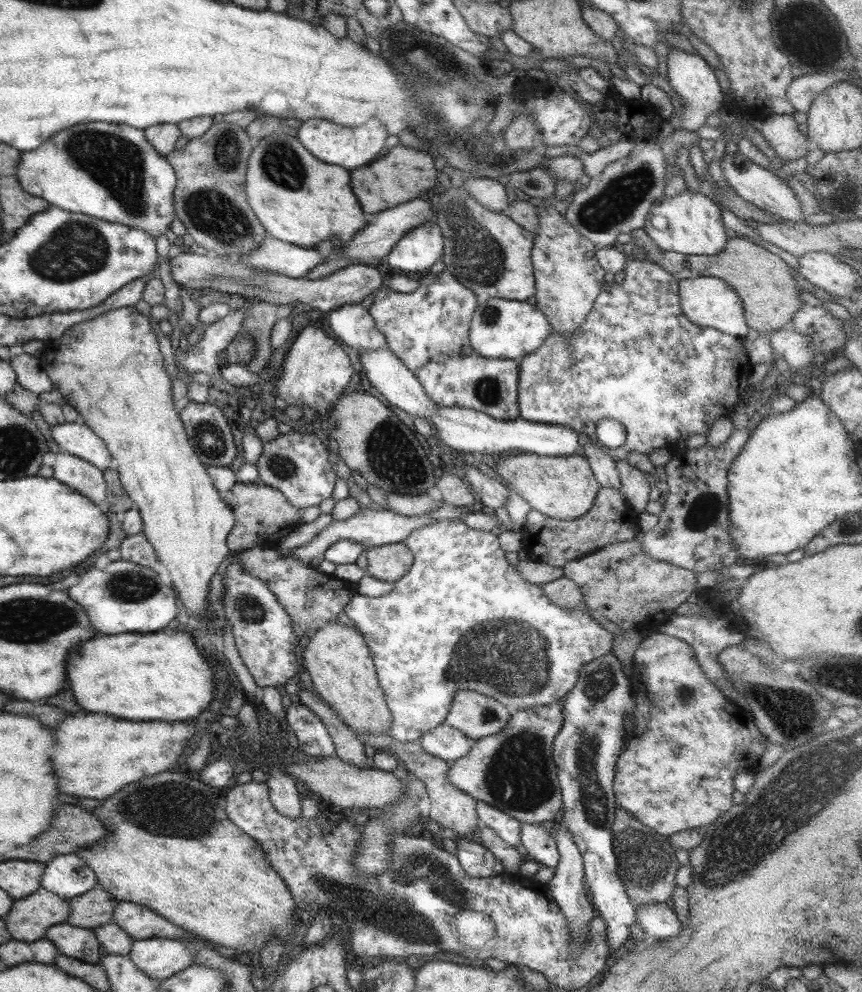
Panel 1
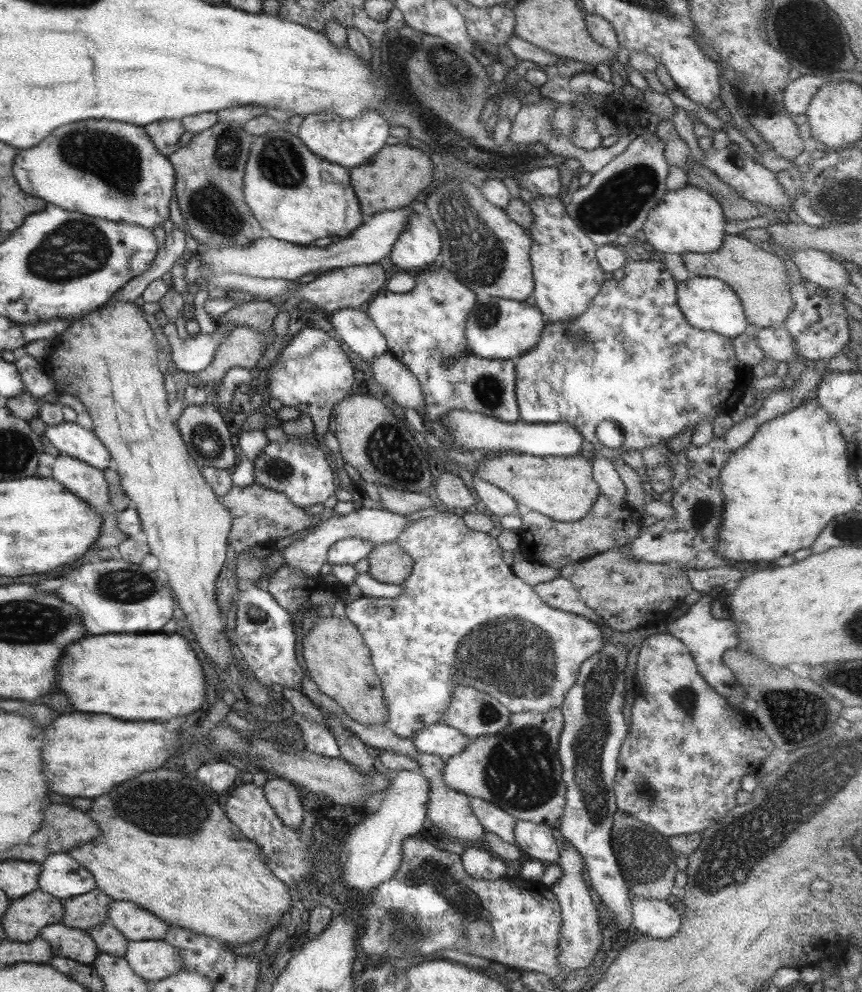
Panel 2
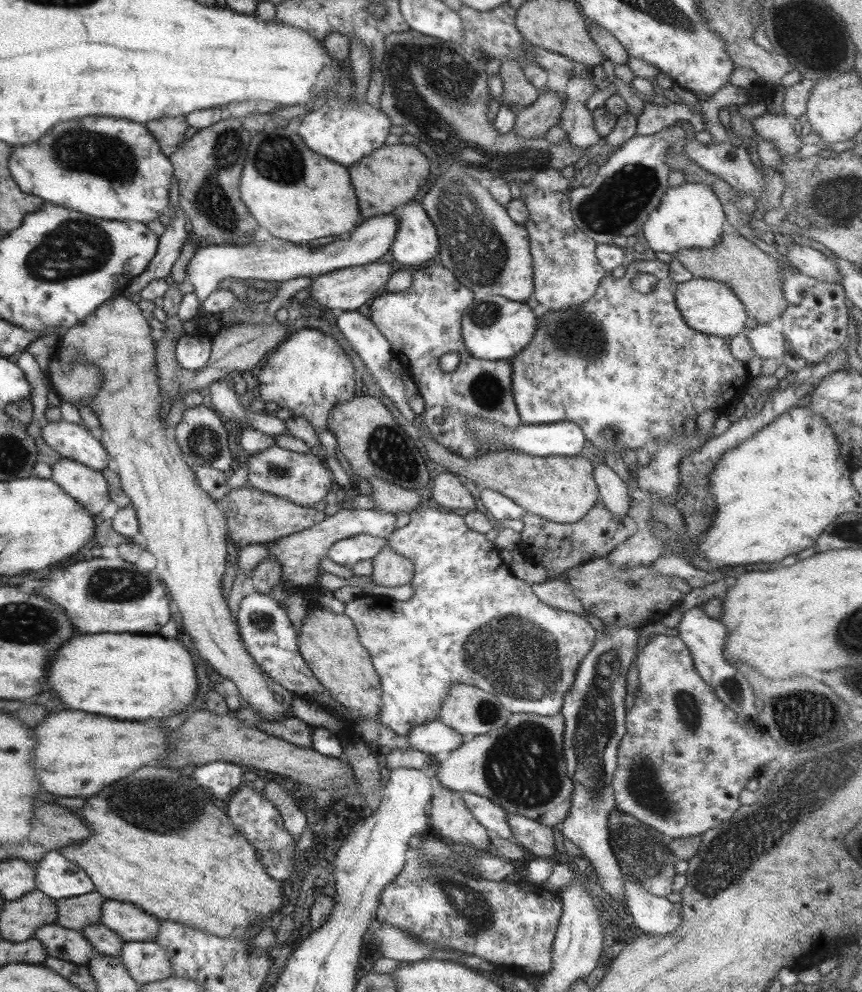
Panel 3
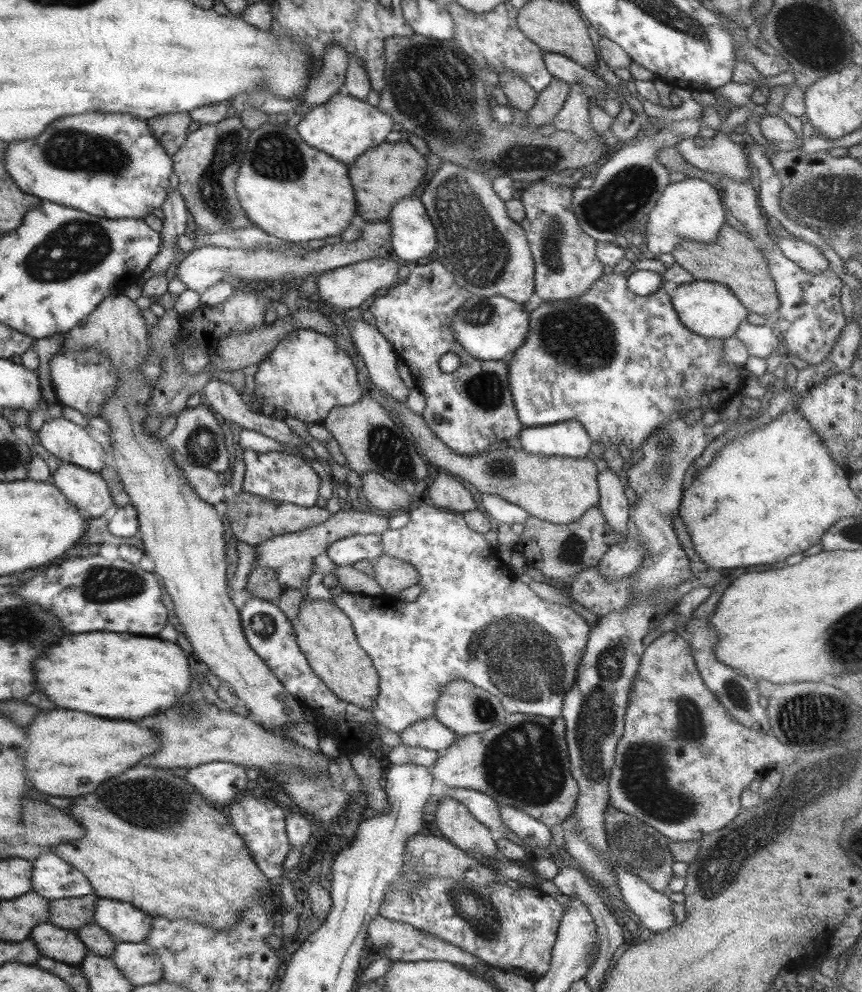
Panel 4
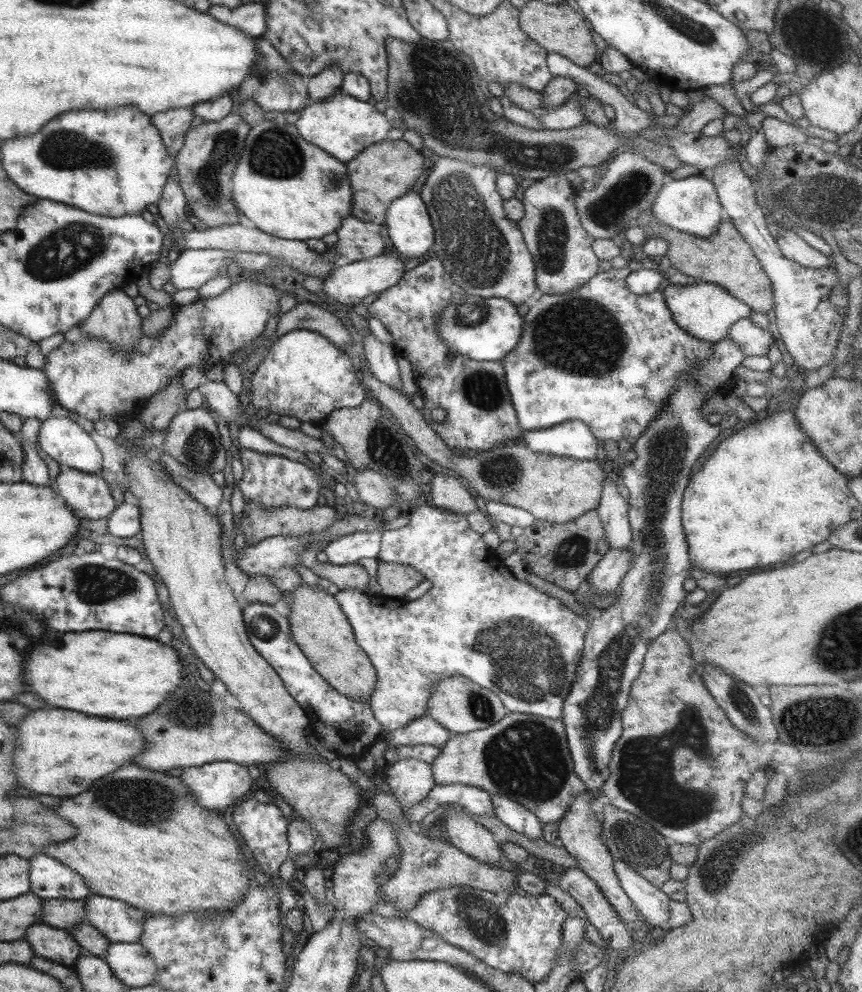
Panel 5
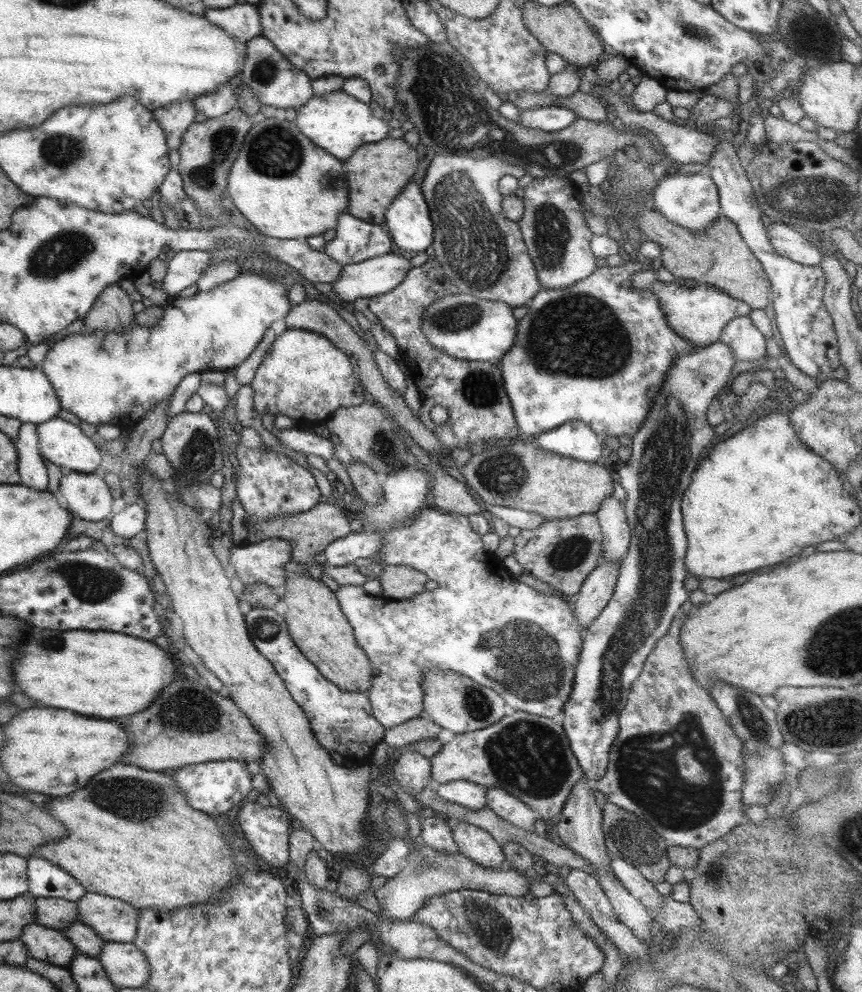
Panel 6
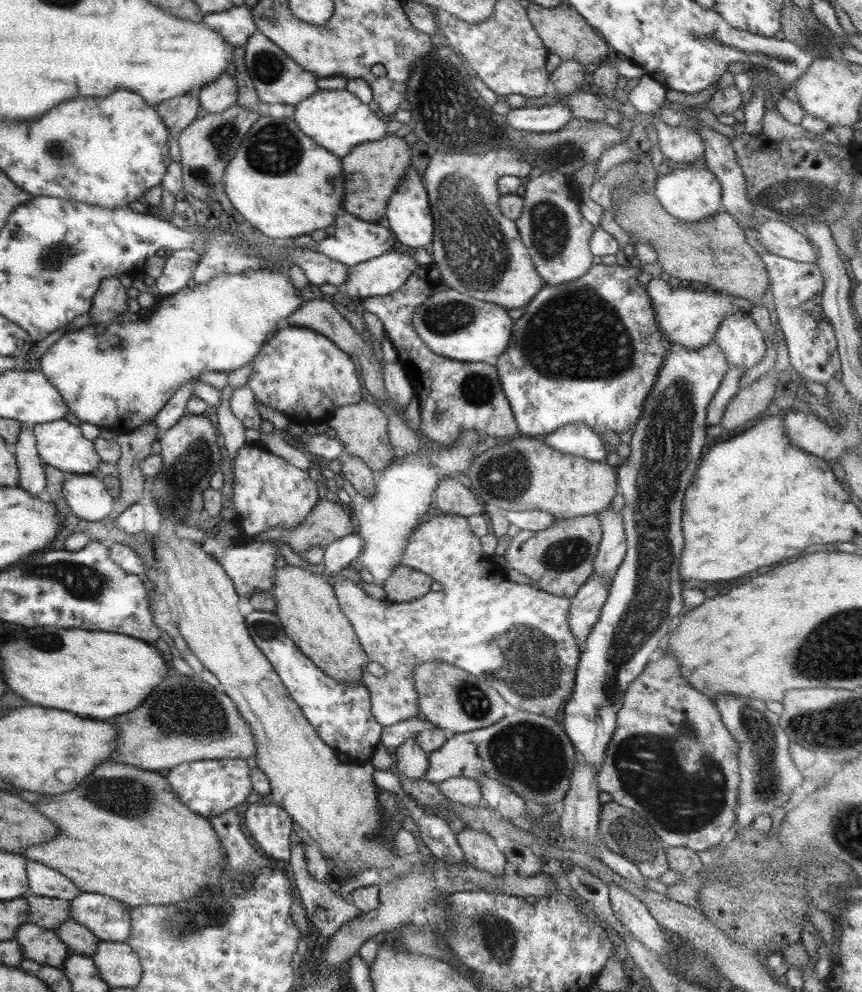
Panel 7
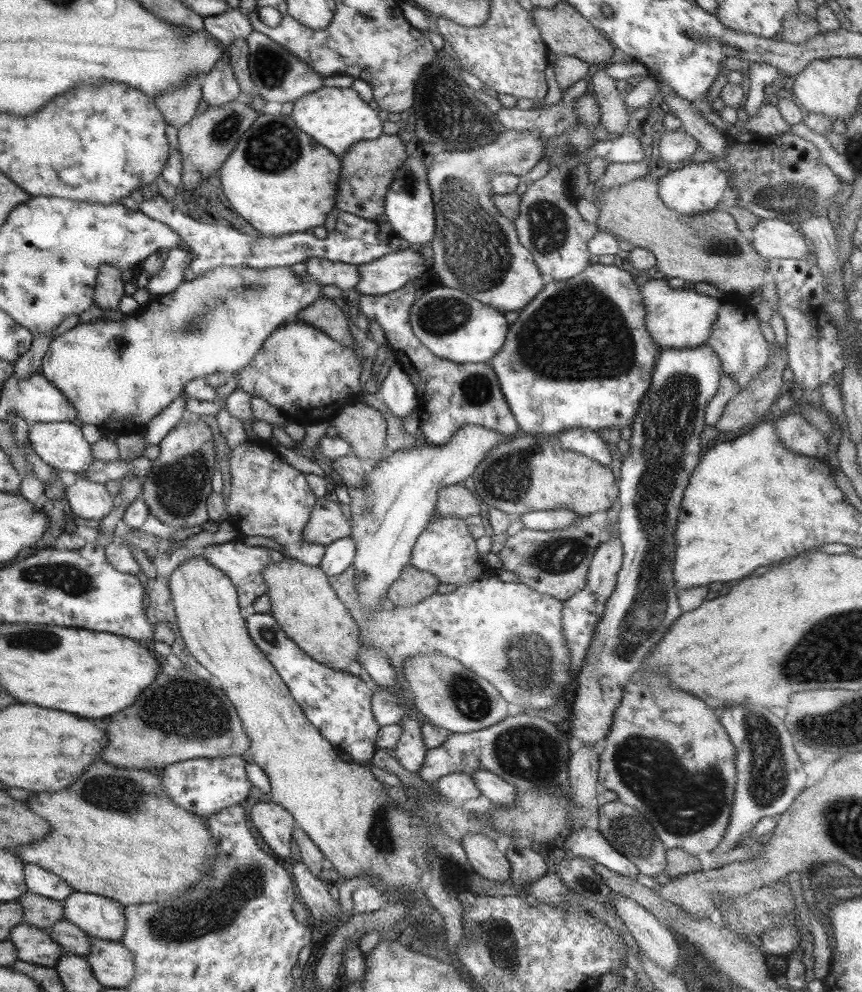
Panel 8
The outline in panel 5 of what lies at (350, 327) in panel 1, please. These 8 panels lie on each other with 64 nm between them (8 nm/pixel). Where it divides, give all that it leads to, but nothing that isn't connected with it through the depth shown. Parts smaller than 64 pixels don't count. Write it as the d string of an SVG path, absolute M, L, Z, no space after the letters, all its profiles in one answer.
M372 332L362 333L359 339L363 344L367 368L373 376L382 384L404 393L398 363L396 363L396 352L393 348L387 343L382 343Z

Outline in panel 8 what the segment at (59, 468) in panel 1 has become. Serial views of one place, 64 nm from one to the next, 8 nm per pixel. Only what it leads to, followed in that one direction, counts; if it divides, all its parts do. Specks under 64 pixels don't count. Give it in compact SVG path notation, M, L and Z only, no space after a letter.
M76 479L76 482L65 488L72 513L86 520L101 521L115 508L117 501L106 490L105 484Z

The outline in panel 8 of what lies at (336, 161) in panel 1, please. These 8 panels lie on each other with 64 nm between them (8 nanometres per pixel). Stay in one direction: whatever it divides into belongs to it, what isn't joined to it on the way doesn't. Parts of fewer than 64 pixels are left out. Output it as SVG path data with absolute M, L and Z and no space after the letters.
M323 86L306 94L294 104L291 118L302 132L311 136L319 145L325 146L336 156L346 154L347 150L357 142L373 141L382 136L382 128L384 128L384 115L363 102L358 92L350 87L328 88Z

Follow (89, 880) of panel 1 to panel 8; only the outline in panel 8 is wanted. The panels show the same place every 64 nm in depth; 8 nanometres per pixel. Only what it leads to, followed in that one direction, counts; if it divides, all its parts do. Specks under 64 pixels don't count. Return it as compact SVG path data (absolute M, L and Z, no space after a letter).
M35 864L25 865L25 881L28 883L28 892L57 901L66 900L74 891L57 874Z

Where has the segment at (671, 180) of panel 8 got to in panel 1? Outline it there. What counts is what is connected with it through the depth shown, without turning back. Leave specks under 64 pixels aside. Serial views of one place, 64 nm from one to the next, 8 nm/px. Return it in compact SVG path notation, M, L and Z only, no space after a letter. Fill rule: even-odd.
M685 190L676 197L662 196L650 207L643 229L663 251L685 255L716 255L724 250L729 237L722 223L720 208L703 192ZM654 216L665 216L668 227L660 230L652 225Z

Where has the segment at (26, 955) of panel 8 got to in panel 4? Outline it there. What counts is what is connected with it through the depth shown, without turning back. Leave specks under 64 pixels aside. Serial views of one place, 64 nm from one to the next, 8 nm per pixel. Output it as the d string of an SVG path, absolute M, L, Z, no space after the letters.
M44 923L33 928L31 939L37 943L42 956L69 965L80 965L89 954L87 946L75 931Z

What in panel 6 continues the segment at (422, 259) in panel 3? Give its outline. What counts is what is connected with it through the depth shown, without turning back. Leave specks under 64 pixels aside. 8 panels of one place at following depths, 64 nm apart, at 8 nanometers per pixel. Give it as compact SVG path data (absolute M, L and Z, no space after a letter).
M410 184L390 203L385 211L383 227L388 230L392 242L406 252L424 252L431 246L434 223L428 206L416 184Z

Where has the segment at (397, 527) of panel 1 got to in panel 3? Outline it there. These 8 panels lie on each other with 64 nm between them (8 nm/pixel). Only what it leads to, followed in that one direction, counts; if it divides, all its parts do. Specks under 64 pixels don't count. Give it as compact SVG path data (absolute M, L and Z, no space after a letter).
M369 506L364 509L348 509L339 511L334 516L326 516L319 524L312 526L310 529L290 534L288 537L278 538L278 541L268 546L268 558L276 558L278 564L282 567L282 578L294 584L298 589L312 586L316 583L318 573L321 568L322 560L328 557L330 548L340 540L352 538L359 535L369 535L378 538L388 538L396 528L396 519L398 515L384 513L378 508Z

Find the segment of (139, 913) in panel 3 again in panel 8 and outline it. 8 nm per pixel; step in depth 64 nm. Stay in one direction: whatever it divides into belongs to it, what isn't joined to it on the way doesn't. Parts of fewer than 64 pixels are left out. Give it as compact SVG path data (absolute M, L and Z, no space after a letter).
M73 891L73 893L63 901L65 918L79 926L91 937L98 937L102 940L119 941L122 940L126 930L125 906L114 899L103 897L102 895L90 894L85 891Z

